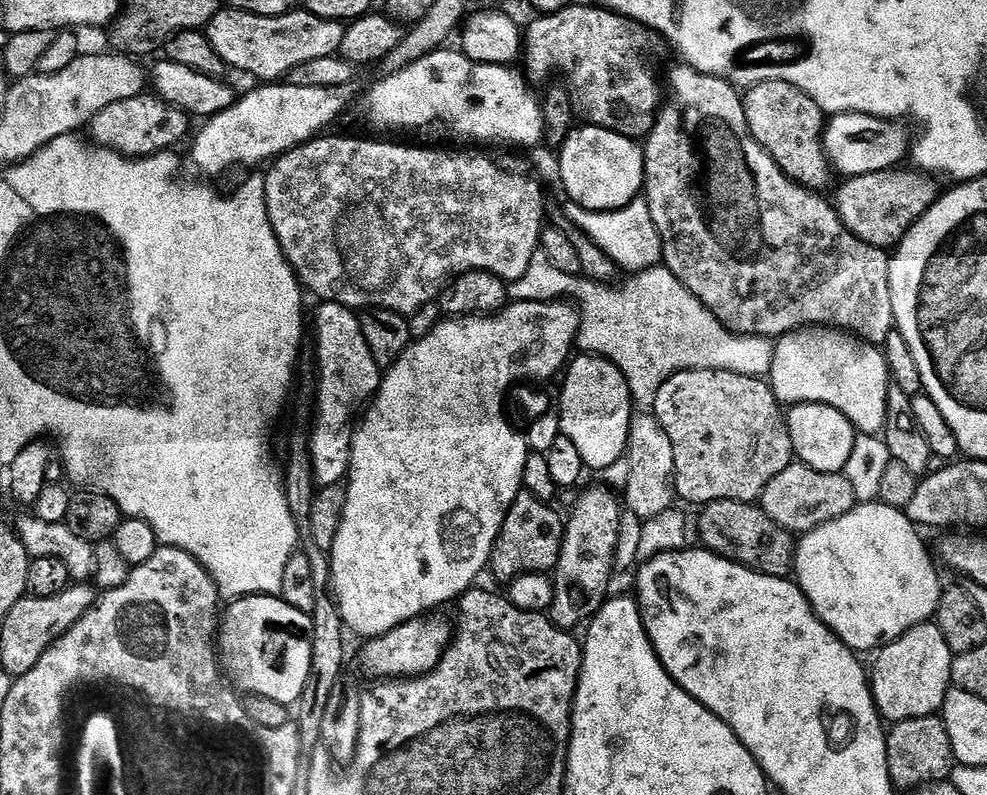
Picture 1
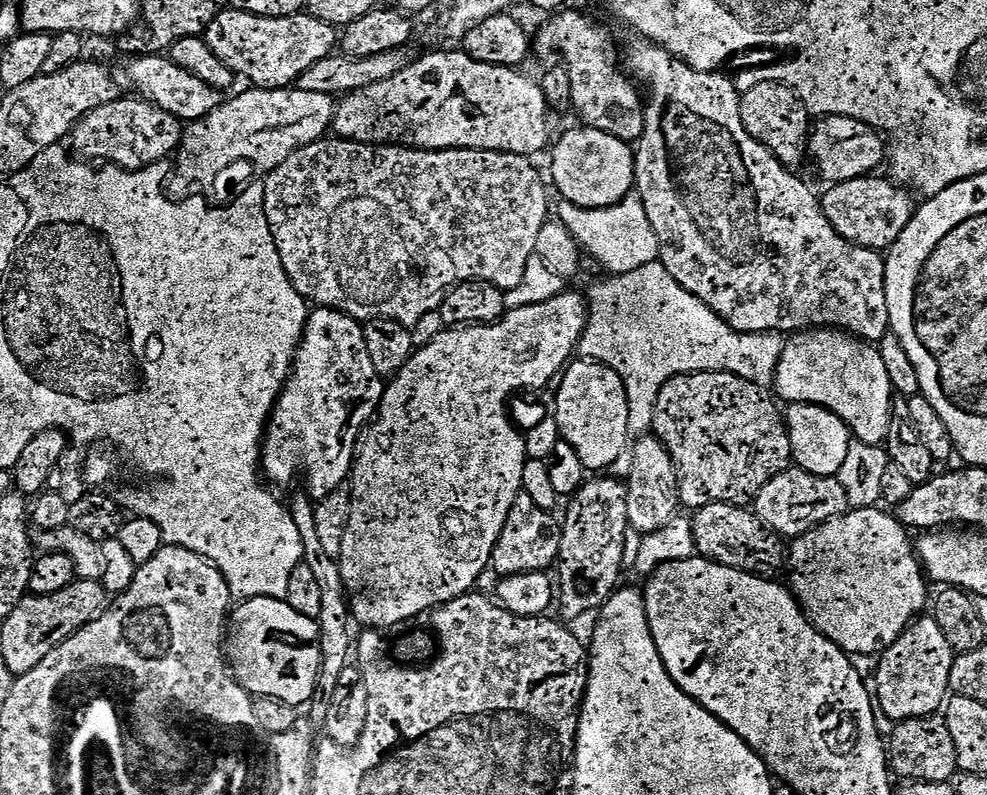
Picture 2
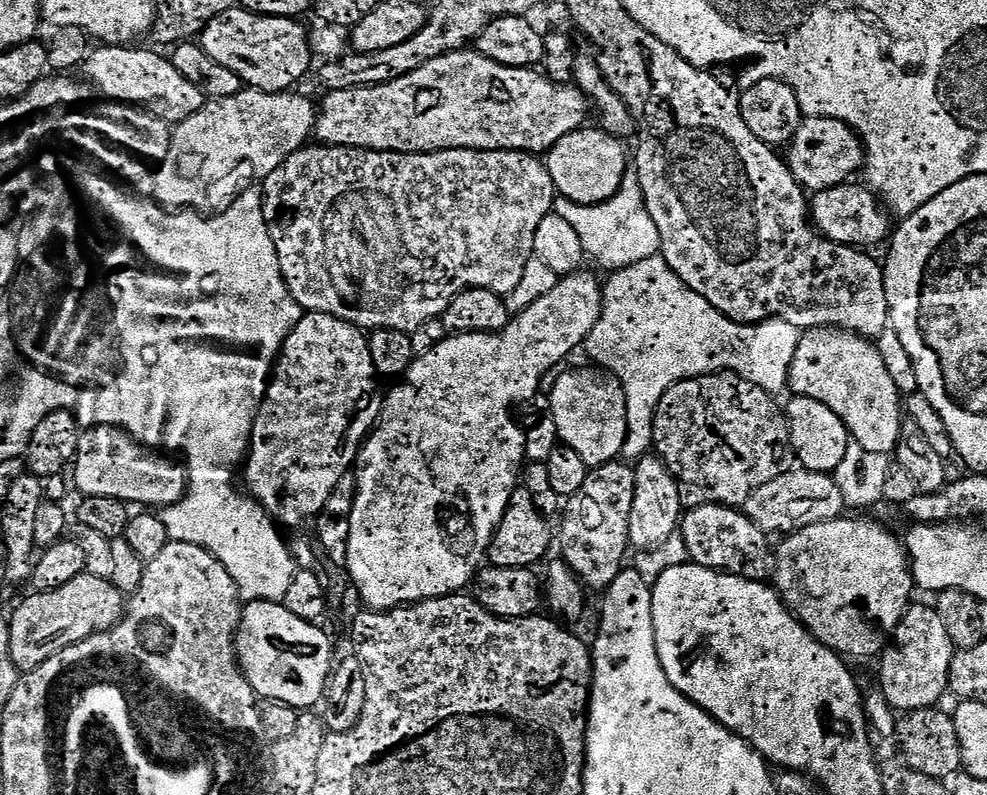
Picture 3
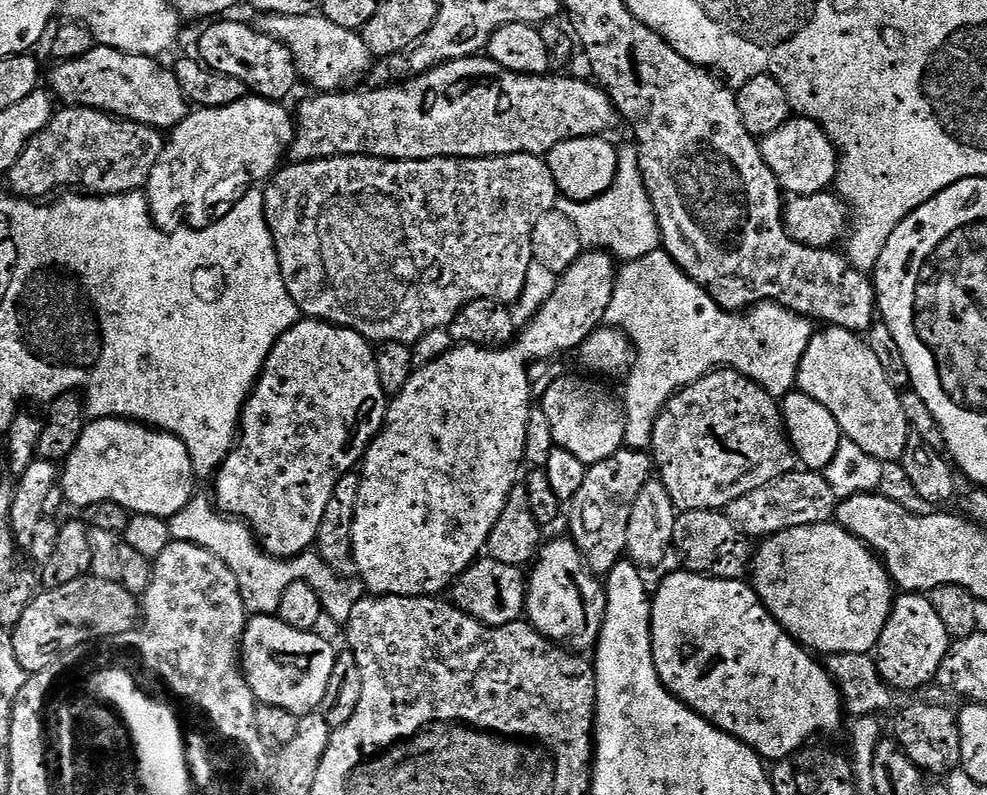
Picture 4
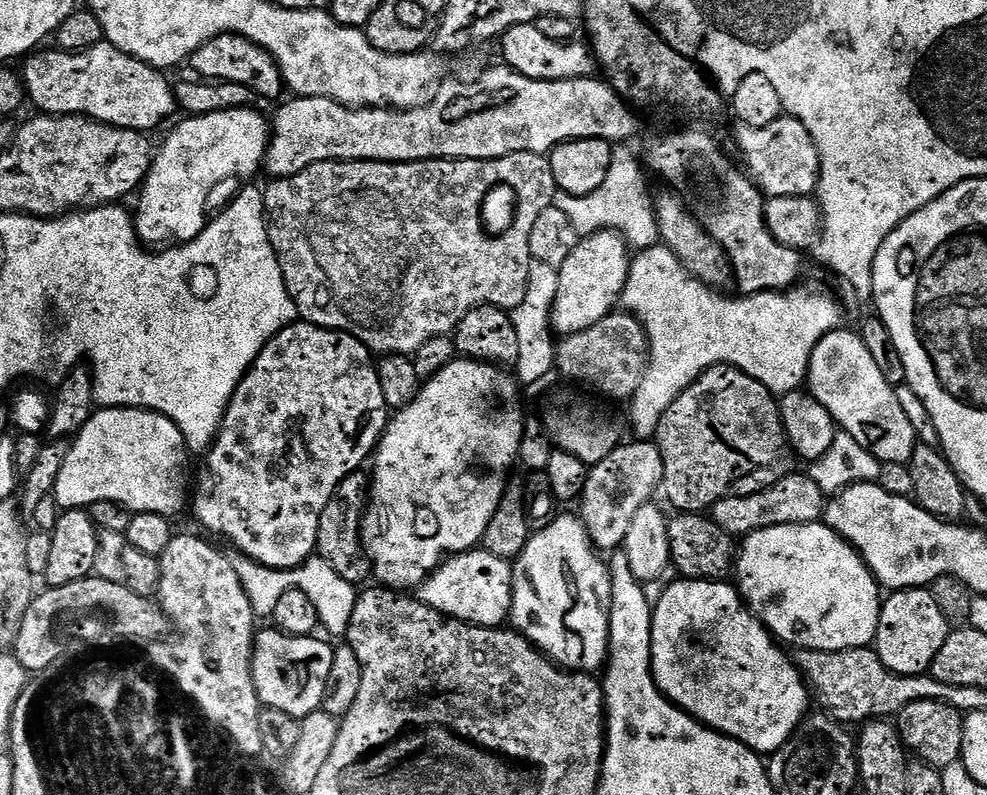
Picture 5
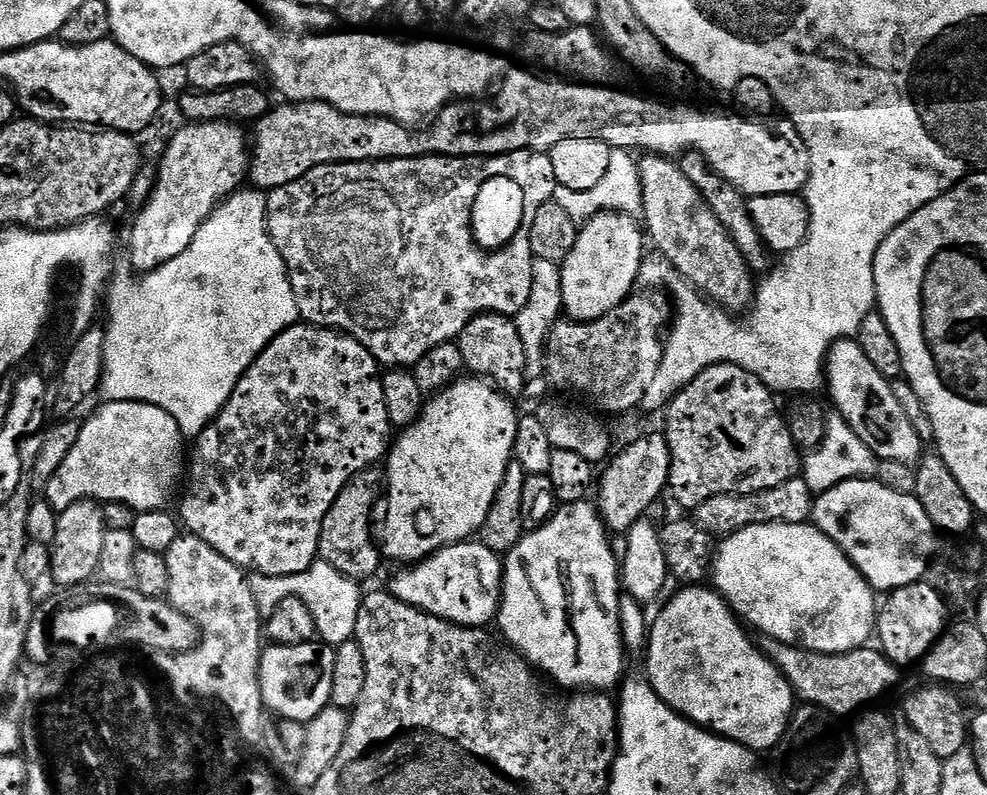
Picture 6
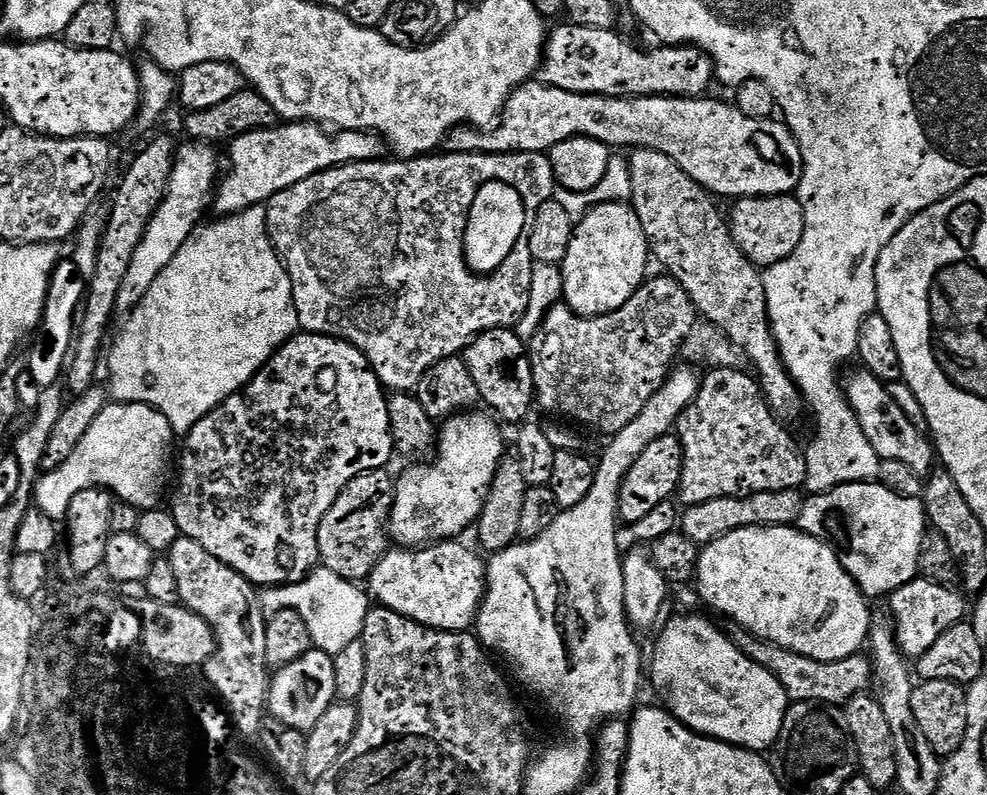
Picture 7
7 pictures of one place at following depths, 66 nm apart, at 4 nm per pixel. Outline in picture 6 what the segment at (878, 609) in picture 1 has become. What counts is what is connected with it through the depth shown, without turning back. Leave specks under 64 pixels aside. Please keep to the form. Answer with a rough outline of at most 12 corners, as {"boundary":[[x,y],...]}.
{"boundary":[[811,522],[723,537],[715,591],[761,637],[865,647],[877,593]]}

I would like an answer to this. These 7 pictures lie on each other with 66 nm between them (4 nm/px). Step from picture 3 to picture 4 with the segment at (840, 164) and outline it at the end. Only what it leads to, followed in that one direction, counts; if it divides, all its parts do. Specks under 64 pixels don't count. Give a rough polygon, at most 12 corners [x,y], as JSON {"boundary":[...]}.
{"boundary":[[793,118],[759,141],[781,189],[836,182],[838,149],[821,124]]}

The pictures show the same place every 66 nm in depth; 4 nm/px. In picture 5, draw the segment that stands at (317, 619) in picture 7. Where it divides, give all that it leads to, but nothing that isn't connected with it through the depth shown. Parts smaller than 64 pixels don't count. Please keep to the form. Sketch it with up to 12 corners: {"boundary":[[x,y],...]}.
{"boundary":[[313,558],[285,572],[231,562],[257,617],[286,591],[314,602],[329,637],[347,637],[358,588]]}

